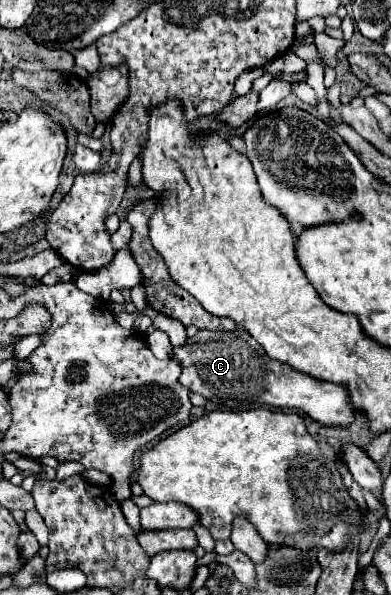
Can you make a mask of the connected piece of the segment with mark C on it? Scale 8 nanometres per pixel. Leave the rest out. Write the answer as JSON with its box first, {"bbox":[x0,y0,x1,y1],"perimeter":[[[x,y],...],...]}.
{"bbox":[173,329,355,427],"perimeter":[[[203,329],[195,337],[189,337],[189,341],[183,349],[175,349],[173,353],[183,365],[183,373],[181,373],[179,381],[189,391],[201,393],[205,399],[209,399],[217,405],[223,405],[225,409],[245,411],[245,409],[253,409],[253,407],[271,405],[271,407],[279,407],[279,409],[287,407],[287,409],[303,411],[321,425],[349,427],[355,421],[355,407],[351,403],[351,393],[347,387],[337,385],[337,383],[319,381],[315,377],[309,377],[309,375],[293,369],[287,363],[281,363],[281,361],[267,357],[263,347],[245,329],[237,329],[237,331],[205,331]]]}

